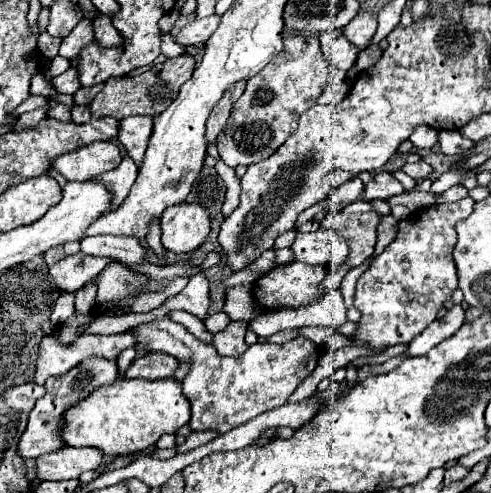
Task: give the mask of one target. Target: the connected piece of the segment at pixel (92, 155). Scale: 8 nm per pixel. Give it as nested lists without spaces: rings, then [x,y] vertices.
[[[93,142],[87,146],[81,146],[73,152],[67,152],[63,156],[57,156],[51,162],[51,168],[57,170],[65,180],[77,180],[85,182],[101,172],[113,170],[121,164],[121,152],[117,144],[113,142]]]

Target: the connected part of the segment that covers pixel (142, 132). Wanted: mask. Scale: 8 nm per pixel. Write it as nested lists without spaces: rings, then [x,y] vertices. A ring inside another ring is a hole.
[[[129,116],[125,120],[119,120],[117,140],[125,146],[127,154],[135,160],[138,168],[143,164],[143,152],[151,136],[151,126],[153,126],[151,116]]]

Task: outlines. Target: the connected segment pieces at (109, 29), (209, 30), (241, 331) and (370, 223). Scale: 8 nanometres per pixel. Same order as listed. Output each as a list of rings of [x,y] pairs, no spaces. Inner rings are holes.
[[[99,14],[95,20],[93,20],[93,28],[95,28],[95,36],[99,40],[99,44],[105,44],[105,46],[115,46],[121,42],[121,36],[117,34],[117,30],[113,28],[113,24],[109,24],[111,18],[107,14]]]
[[[213,14],[213,16],[207,16],[203,20],[193,20],[189,22],[187,26],[183,26],[175,36],[173,40],[177,44],[183,44],[183,46],[197,46],[197,44],[205,44],[209,40],[209,36],[215,32],[215,28],[219,26],[219,16]]]
[[[231,322],[227,328],[213,336],[213,348],[223,356],[239,356],[245,352],[247,322]]]
[[[353,202],[353,204],[347,204],[347,206],[339,208],[333,216],[325,218],[323,226],[337,230],[347,240],[347,244],[349,244],[349,256],[347,256],[347,264],[343,268],[329,268],[327,278],[319,286],[319,296],[325,294],[325,292],[329,292],[329,290],[337,290],[339,284],[341,284],[341,280],[345,278],[345,274],[349,270],[353,270],[355,266],[363,264],[369,256],[373,256],[375,242],[377,242],[377,224],[379,224],[379,220],[381,220],[381,216],[375,212],[375,208],[371,206],[371,202]],[[321,288],[323,288],[323,292],[321,292]]]

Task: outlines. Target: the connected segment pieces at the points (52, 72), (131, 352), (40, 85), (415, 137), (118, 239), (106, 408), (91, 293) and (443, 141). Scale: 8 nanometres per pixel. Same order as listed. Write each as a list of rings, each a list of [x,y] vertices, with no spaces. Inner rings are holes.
[[[57,55],[50,61],[50,68],[46,77],[56,77],[65,72],[70,66],[71,64],[69,60]]]
[[[131,346],[131,348],[127,348],[127,350],[123,350],[121,354],[119,354],[119,358],[117,358],[117,364],[119,364],[119,376],[125,376],[125,368],[135,360],[135,346]]]
[[[37,72],[33,76],[33,82],[31,82],[31,96],[43,96],[43,98],[49,98],[49,100],[57,100],[57,102],[63,102],[63,104],[73,104],[73,98],[71,96],[65,96],[65,94],[59,94],[53,86],[49,86],[43,78],[41,72]]]
[[[417,126],[409,140],[417,150],[427,150],[437,144],[437,130],[431,126]]]
[[[93,236],[81,240],[81,252],[91,256],[111,256],[127,264],[137,264],[145,260],[143,246],[131,236]]]
[[[117,378],[105,388],[97,388],[91,396],[73,404],[63,414],[63,442],[75,448],[97,448],[105,456],[135,454],[153,448],[159,436],[173,434],[191,418],[189,400],[181,392],[181,382],[173,378],[163,380],[129,380]]]
[[[85,284],[79,292],[75,292],[75,312],[91,312],[97,298],[97,286]]]
[[[443,130],[439,132],[439,146],[441,152],[447,156],[461,156],[471,150],[471,142],[465,140],[459,130]]]

